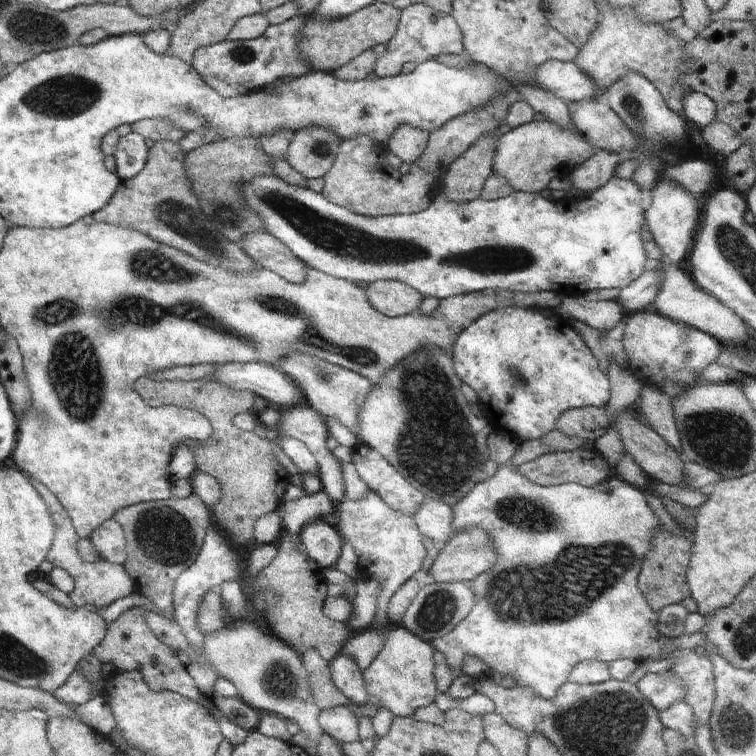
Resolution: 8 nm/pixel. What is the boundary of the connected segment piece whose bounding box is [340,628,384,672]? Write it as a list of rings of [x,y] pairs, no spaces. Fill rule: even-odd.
[[[370,630],[356,632],[343,645],[340,654],[348,656],[362,672],[383,648],[384,634]]]

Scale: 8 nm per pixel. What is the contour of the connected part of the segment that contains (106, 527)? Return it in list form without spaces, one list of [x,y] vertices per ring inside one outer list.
[[[113,519],[104,521],[92,532],[89,539],[106,563],[123,565],[126,561],[125,537],[117,521]]]

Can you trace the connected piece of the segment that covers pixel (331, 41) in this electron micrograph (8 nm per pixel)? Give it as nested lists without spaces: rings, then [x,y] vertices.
[[[375,1],[363,10],[330,23],[314,21],[311,16],[308,16],[306,17],[306,25],[298,36],[299,55],[311,62],[311,70],[308,73],[314,71],[332,73],[334,70],[349,64],[366,50],[373,50],[378,44],[388,44],[395,36],[400,18],[400,9],[390,4],[383,4],[381,1]]]

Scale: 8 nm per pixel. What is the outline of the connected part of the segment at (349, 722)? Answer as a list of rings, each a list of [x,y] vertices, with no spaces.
[[[346,706],[325,709],[318,714],[320,729],[338,743],[359,741],[359,721],[356,713]]]

